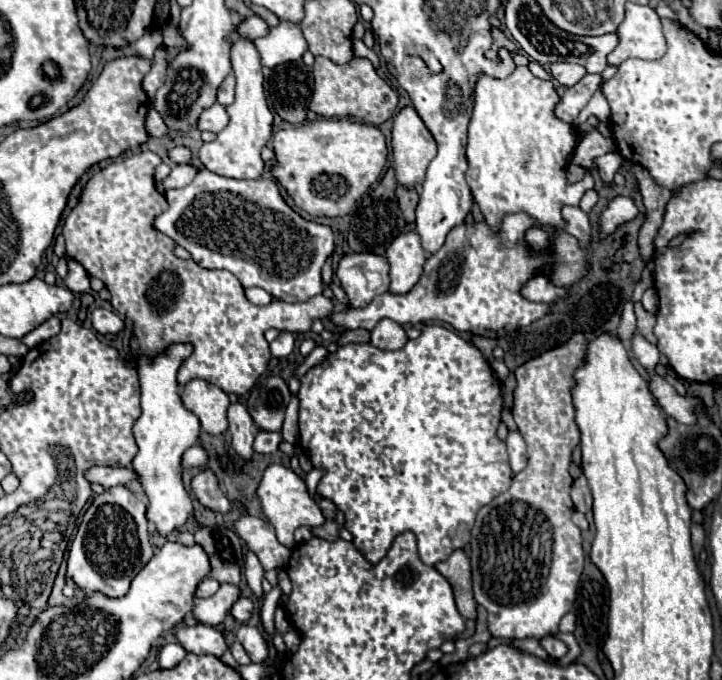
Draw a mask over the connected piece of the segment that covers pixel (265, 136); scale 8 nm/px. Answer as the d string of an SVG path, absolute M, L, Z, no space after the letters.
M237 26L233 30L233 44L231 44L231 64L233 74L237 78L235 88L235 102L227 106L229 124L225 130L217 134L217 140L211 144L203 144L199 150L199 160L203 166L219 176L227 178L259 178L263 174L263 160L261 160L261 148L271 138L271 126L273 126L273 114L267 108L265 92L263 92L263 71L259 50L255 48L253 40L247 40L239 34Z

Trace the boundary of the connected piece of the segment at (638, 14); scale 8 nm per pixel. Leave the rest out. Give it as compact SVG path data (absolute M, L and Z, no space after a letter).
M627 2L625 20L617 28L619 46L609 54L609 64L619 66L627 58L655 60L665 54L665 38L661 18L651 6Z

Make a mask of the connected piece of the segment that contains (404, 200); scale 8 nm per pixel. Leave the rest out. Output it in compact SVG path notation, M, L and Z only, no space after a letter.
M397 186L397 198L399 198L399 206L407 218L407 222L415 220L415 206L419 200L419 194L415 188L407 188L407 186Z

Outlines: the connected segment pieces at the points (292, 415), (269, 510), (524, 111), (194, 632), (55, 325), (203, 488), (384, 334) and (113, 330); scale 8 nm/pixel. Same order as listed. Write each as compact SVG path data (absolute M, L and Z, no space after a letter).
M293 396L291 402L289 402L289 406L287 406L285 424L283 424L283 430L281 430L283 440L287 440L291 444L297 440L297 408L299 408L299 400Z
M271 464L265 474L263 474L263 480L259 484L259 490L257 490L259 498L261 498L261 506L263 506L263 514L267 516L267 520L275 526L275 532L277 532L277 540L287 546L287 548L293 548L295 542L293 542L293 532L295 528L299 526L309 526L309 528L317 528L325 522L325 516L317 504L317 500L309 494L307 490L307 484L301 476L297 476L291 468L285 468L283 464Z
M519 66L511 76L505 80L481 76L477 80L475 90L475 108L473 118L469 124L469 142L467 142L467 184L471 188L471 194L475 202L479 204L479 210L485 218L485 222L499 232L503 218L509 214L525 212L535 220L535 226L531 226L525 232L525 244L529 252L533 254L547 254L551 252L551 236L545 228L561 230L565 228L563 220L563 206L579 206L579 200L587 190L593 190L593 178L587 174L585 180L569 184L567 182L567 170L565 164L569 162L569 156L575 150L577 136L573 132L573 126L563 122L555 116L555 106L559 102L559 94L555 92L553 84L547 80L535 78L527 66Z
M197 624L197 626L183 626L177 632L177 638L181 642L181 646L187 652L193 654L213 654L217 658L221 658L227 652L227 640L225 634L209 624Z
M55 315L49 320L43 322L39 328L35 328L33 332L29 332L25 338L23 338L23 342L29 346L29 348L33 348L35 344L39 344L39 342L43 342L43 340L47 340L47 338L51 338L53 334L57 334L61 330L61 321Z
M203 470L197 476L193 476L191 492L207 510L213 510L219 514L227 514L231 510L231 502L221 490L219 478L215 476L213 470Z
M381 320L373 330L371 330L371 344L381 348L381 350L399 350L407 344L407 334L401 324L393 320Z
M97 308L93 312L93 328L99 332L99 334L117 334L125 328L125 322L109 308Z

